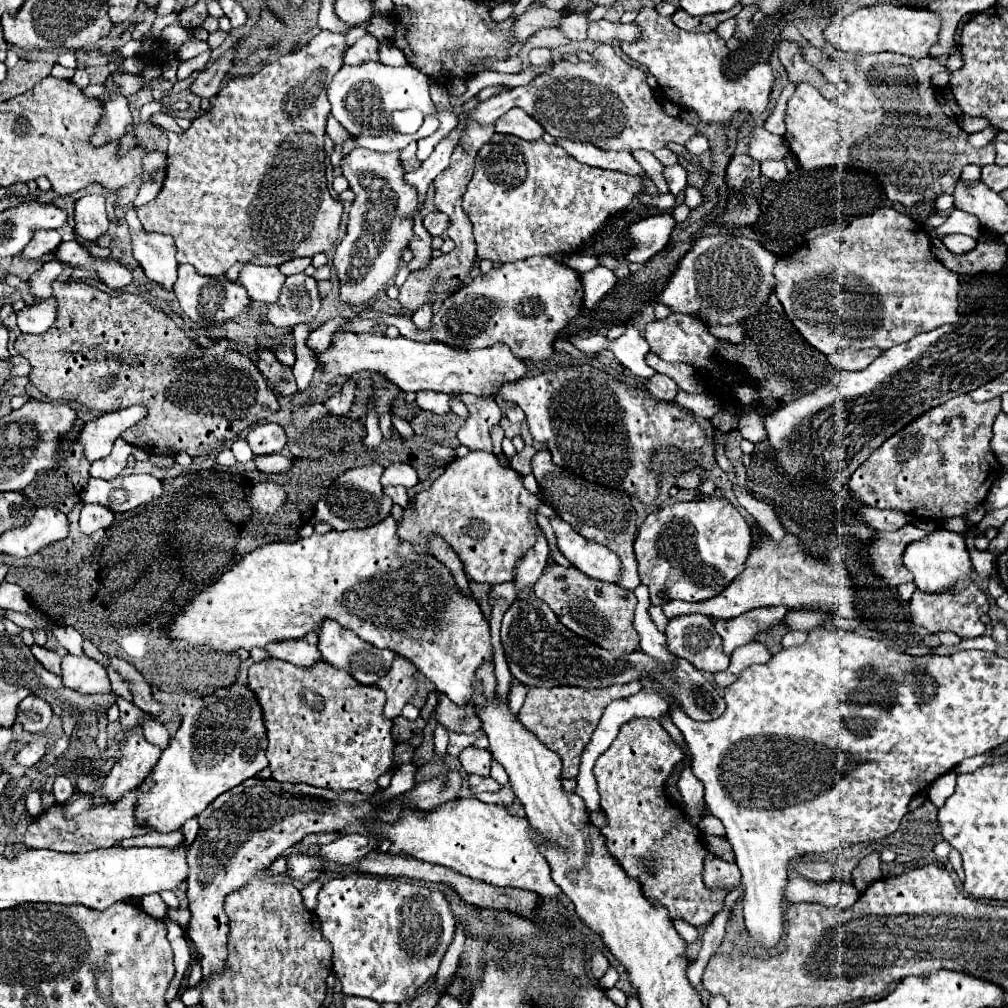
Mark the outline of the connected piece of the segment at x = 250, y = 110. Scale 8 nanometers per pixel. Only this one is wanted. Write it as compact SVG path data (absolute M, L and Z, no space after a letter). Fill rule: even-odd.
M320 30L304 48L290 52L282 56L276 62L266 64L258 74L250 76L236 76L232 78L220 92L216 94L214 106L198 116L192 126L184 134L174 134L174 132L161 128L151 116L149 122L159 128L168 137L168 168L166 168L166 180L160 190L160 194L138 208L138 218L142 226L150 232L164 232L174 236L176 240L176 260L180 264L192 264L198 274L202 276L224 276L226 270L236 264L236 262L254 262L254 264L270 264L270 266L280 266L292 258L302 258L302 256L314 256L318 252L326 252L334 246L338 232L340 232L340 218L342 218L342 202L334 200L328 192L326 184L326 164L324 164L324 132L326 132L326 118L330 114L330 102L326 98L326 88L332 82L332 76L340 70L344 64L344 54L348 50L346 44L346 34L344 32L330 32L330 30Z

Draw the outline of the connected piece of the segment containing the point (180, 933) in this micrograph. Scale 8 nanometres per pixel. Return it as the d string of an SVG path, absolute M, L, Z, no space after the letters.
M164 916L162 922L164 922L166 928L168 928L168 940L170 940L172 950L174 950L175 974L166 992L166 1001L170 1002L177 996L180 986L182 986L186 968L188 968L188 964L190 964L190 948L188 948L188 940L186 940L184 930L182 930L180 924L176 924L176 922L170 920L168 916Z

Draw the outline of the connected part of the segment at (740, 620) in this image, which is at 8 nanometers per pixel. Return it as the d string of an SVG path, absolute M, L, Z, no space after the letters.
M768 606L768 608L754 608L736 616L732 620L712 620L716 632L724 640L724 652L732 656L732 652L748 642L756 642L756 636L768 632L770 628L784 622L788 608L784 606Z

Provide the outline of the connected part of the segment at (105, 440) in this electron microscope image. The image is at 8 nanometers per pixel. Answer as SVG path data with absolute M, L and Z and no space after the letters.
M130 406L130 408L118 410L118 412L102 414L100 418L96 418L92 422L86 422L82 432L74 440L70 440L70 446L80 444L84 448L86 460L90 460L90 462L100 460L100 458L110 454L114 440L126 428L134 426L144 416L146 416L144 406Z

